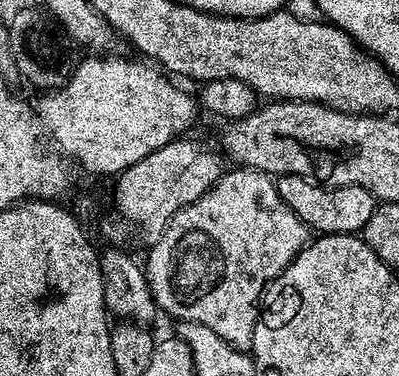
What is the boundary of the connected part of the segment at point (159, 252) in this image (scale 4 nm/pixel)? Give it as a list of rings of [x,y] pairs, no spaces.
[[[233,168],[230,174],[229,171],[222,173],[221,179],[207,192],[203,192],[203,196],[199,196],[199,200],[195,200],[179,212],[175,212],[175,216],[169,221],[167,228],[159,236],[159,240],[148,247],[149,259],[144,259],[143,262],[145,279],[149,282],[149,291],[153,297],[153,302],[162,315],[164,313],[170,314],[171,317],[177,318],[178,323],[194,322],[201,324],[203,328],[211,328],[211,332],[215,332],[215,336],[222,338],[228,346],[249,352],[253,348],[253,333],[255,332],[259,307],[262,305],[263,295],[269,283],[278,278],[293,263],[293,257],[307,245],[310,238],[309,227],[303,224],[303,220],[299,220],[299,216],[295,216],[295,212],[291,212],[291,208],[287,208],[287,204],[283,204],[283,198],[279,196],[277,191],[276,181],[270,175],[264,174],[261,170]]]

